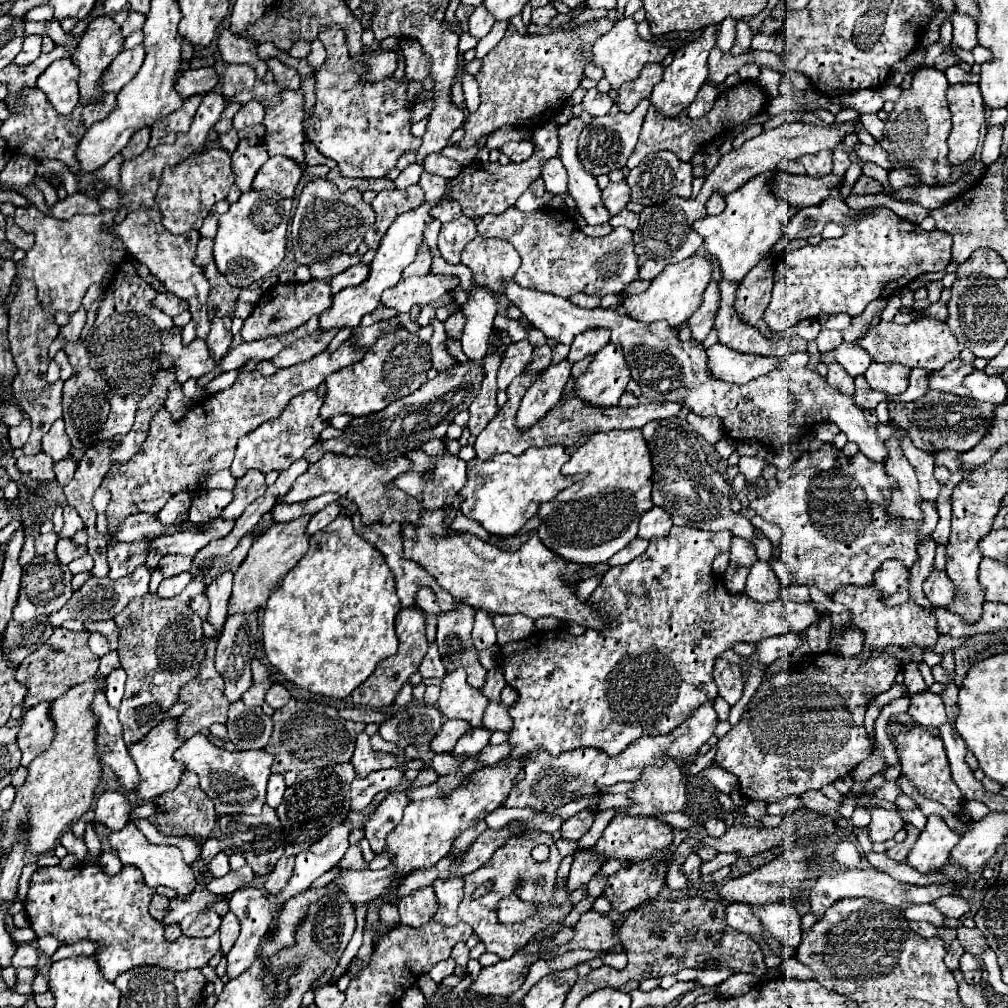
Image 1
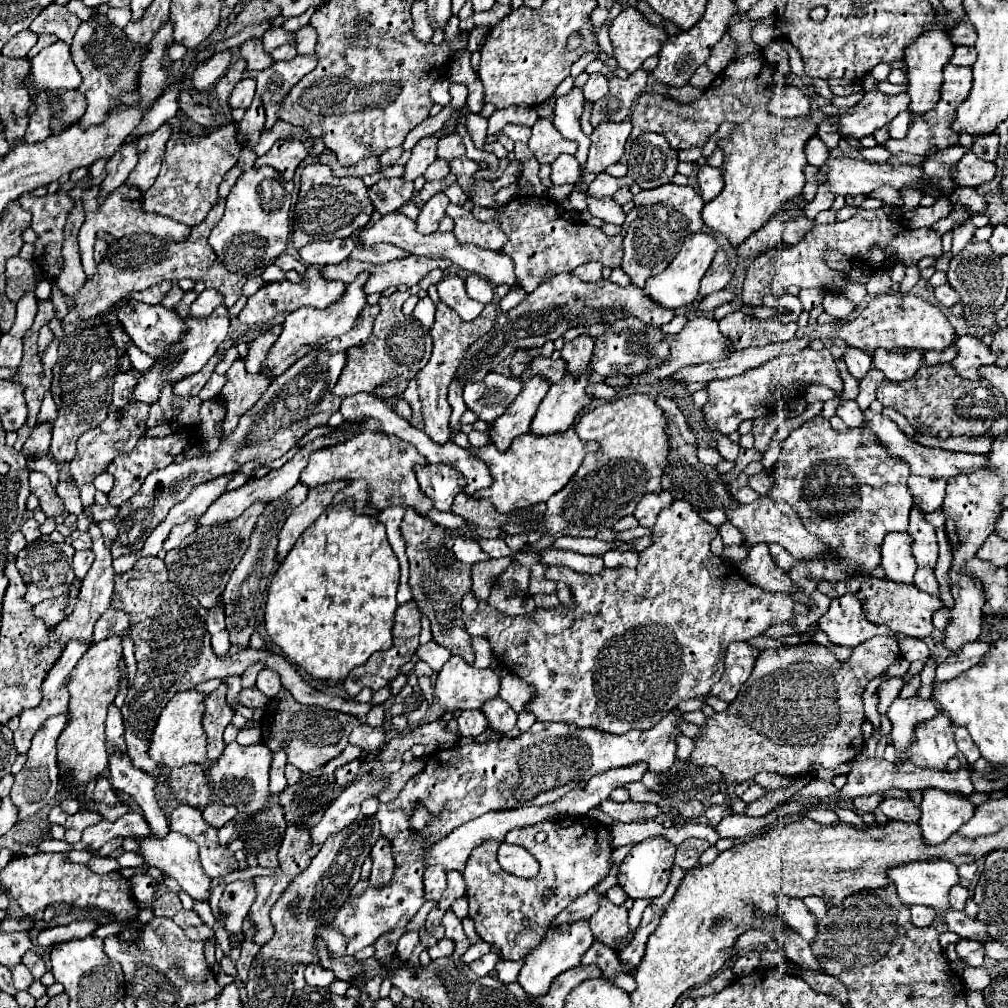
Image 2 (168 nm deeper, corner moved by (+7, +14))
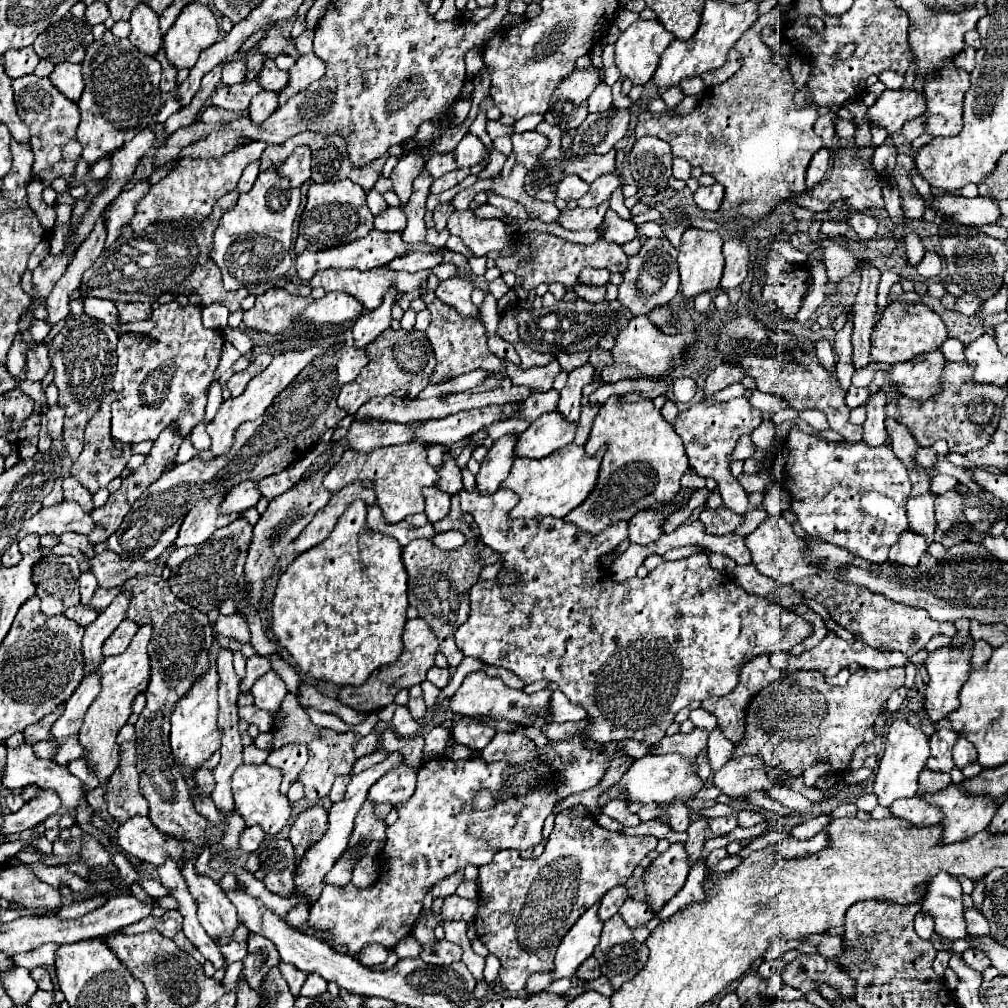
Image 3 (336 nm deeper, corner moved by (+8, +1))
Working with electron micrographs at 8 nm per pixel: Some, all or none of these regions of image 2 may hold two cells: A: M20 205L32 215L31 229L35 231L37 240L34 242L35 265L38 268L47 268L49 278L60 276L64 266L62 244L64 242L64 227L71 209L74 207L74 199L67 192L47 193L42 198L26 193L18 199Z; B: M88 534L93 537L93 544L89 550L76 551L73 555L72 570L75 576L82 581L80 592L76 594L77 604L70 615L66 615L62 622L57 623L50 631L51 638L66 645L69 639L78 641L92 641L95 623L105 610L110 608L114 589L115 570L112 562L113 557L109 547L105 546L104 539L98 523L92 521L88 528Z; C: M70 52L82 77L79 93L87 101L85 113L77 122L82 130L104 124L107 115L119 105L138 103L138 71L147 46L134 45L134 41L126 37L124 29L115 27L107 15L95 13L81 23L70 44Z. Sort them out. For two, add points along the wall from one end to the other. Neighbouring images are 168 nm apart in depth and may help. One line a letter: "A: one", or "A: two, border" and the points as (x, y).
A: one
B: two, border (90, 548), (93, 553), (93, 560), (82, 581)
C: one

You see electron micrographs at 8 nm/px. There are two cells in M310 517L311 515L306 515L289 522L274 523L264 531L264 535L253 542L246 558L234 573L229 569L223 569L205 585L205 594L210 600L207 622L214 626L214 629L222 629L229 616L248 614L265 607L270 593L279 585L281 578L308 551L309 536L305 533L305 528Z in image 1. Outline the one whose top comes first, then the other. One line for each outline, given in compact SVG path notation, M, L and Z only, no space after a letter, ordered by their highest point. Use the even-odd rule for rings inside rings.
M311 515L289 522L278 522L270 526L264 535L253 542L246 558L233 573L233 590L227 606L227 617L234 614L248 614L264 608L266 601L281 578L306 554L309 536L305 533Z
M223 569L219 575L213 577L211 582L205 585L205 594L210 600L207 622L214 629L222 629L227 619L227 606L233 590L233 573L229 569Z

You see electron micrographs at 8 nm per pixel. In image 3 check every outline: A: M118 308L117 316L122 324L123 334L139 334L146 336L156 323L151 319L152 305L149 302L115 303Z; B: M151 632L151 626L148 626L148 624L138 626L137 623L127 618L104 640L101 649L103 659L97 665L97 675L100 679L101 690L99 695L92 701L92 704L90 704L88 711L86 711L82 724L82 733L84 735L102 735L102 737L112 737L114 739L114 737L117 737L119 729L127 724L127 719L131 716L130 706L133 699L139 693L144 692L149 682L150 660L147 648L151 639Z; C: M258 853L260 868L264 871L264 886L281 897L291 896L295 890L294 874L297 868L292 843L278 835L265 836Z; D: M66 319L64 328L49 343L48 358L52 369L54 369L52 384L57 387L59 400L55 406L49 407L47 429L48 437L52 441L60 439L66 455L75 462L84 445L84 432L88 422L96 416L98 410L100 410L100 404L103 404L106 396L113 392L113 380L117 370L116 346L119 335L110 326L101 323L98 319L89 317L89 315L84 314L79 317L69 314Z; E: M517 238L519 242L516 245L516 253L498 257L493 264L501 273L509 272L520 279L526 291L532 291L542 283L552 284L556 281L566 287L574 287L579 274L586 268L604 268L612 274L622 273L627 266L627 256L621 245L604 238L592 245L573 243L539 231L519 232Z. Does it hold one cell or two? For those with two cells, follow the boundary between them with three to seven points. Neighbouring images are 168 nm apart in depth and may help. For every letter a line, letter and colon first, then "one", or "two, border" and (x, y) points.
A: two, border (150, 319), (146, 318), (135, 322), (123, 323)
B: two, border (139, 626), (122, 652), (103, 657)
C: one
D: two, border (57, 403), (64, 414), (61, 439)
E: one

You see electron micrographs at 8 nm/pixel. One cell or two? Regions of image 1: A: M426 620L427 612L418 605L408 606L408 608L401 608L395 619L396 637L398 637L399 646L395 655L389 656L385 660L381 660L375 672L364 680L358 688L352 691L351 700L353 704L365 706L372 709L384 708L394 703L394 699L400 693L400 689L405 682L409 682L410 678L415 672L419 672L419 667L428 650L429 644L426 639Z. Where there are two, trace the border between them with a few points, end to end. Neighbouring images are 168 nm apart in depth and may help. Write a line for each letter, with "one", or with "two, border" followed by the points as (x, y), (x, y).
A: one

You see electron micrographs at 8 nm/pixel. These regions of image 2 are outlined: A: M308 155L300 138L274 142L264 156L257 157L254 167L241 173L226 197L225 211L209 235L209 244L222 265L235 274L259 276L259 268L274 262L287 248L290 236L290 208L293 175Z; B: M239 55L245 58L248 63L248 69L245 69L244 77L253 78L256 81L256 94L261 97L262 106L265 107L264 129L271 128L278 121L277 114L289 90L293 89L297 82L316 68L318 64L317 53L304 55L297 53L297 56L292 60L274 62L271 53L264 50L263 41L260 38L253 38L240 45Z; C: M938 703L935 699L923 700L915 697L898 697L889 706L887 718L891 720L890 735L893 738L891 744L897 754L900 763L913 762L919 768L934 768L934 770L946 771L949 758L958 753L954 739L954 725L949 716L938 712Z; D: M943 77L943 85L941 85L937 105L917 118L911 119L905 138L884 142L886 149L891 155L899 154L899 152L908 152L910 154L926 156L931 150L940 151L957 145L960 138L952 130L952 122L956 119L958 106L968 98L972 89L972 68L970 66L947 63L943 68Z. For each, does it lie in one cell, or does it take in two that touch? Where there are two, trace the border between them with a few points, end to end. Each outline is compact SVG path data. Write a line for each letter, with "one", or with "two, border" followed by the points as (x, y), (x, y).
A: two, border (254, 167), (270, 165), (286, 180), (290, 181)
B: two, border (274, 62), (265, 69), (247, 69)
C: two, border (939, 713), (921, 721), (914, 728), (913, 740), (907, 753), (908, 760)
D: one

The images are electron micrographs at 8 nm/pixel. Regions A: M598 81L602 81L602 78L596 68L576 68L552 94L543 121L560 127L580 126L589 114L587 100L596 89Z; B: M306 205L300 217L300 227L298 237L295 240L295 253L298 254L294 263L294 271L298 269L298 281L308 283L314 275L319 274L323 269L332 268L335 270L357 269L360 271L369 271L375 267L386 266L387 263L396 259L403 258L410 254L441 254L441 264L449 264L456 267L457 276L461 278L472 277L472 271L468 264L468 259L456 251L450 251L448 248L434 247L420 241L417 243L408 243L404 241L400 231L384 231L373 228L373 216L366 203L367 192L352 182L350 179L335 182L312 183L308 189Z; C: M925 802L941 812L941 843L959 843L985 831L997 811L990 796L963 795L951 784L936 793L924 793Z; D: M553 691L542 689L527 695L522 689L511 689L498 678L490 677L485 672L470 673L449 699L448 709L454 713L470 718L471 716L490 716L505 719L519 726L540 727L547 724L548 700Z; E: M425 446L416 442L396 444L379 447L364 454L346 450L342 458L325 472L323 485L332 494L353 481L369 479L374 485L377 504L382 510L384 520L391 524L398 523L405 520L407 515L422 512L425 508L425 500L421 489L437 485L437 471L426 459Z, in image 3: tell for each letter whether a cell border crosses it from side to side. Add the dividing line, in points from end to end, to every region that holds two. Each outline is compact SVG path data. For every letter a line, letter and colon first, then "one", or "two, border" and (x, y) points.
A: one
B: two, border (373, 228), (364, 236), (352, 242), (315, 251), (303, 250), (298, 254)
C: one
D: one
E: one

